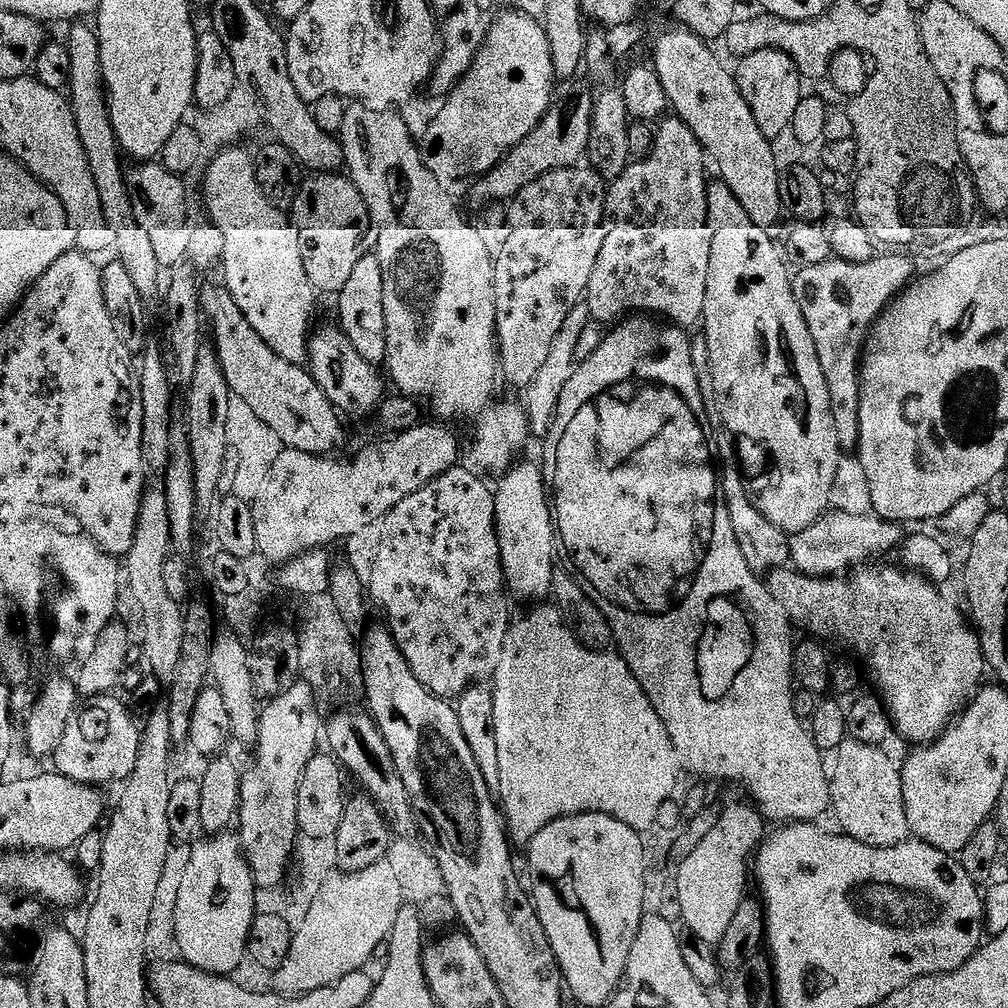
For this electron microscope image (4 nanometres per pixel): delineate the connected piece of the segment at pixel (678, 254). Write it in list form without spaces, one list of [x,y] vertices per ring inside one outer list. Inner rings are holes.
[[[675,114],[665,115],[656,126],[652,149],[625,172],[618,173],[612,185],[602,192],[604,221],[596,228],[596,249],[590,252],[582,304],[585,304],[588,316],[604,326],[619,321],[625,313],[655,314],[677,326],[699,325],[704,315],[706,290],[702,271],[702,236],[700,240],[702,217],[706,212],[704,149],[698,138],[694,138],[690,126],[683,124]]]

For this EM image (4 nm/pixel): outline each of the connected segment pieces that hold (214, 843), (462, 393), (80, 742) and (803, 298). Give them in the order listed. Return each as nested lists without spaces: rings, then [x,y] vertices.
[[[216,834],[201,839],[191,852],[188,873],[176,896],[176,944],[180,947],[179,955],[185,964],[198,970],[231,977],[232,971],[248,956],[248,939],[252,934],[252,923],[258,915],[256,880],[235,835]]]
[[[352,102],[345,107],[344,117],[340,123],[338,139],[344,151],[344,162],[347,175],[356,186],[357,197],[362,201],[362,208],[368,211],[368,220],[372,223],[372,236],[376,239],[374,255],[378,262],[378,270],[382,270],[382,302],[386,310],[386,372],[397,384],[399,391],[405,396],[419,398],[421,401],[429,400],[432,408],[437,412],[439,419],[444,422],[452,420],[473,420],[476,423],[476,452],[480,460],[488,468],[493,468],[499,474],[507,473],[517,463],[520,451],[528,444],[530,439],[528,413],[518,403],[503,404],[500,400],[492,400],[492,391],[496,388],[498,380],[498,345],[496,343],[496,311],[492,301],[492,274],[488,267],[488,257],[484,250],[481,233],[476,233],[464,221],[464,216],[452,205],[450,197],[444,193],[445,185],[431,172],[420,157],[420,149],[414,136],[408,133],[404,120],[396,110],[377,110],[375,107]]]
[[[112,694],[101,696],[72,720],[60,748],[54,753],[55,771],[59,775],[93,786],[119,785],[132,776],[140,757],[142,728],[140,724],[136,725],[127,706],[116,698]]]
[[[876,254],[865,260],[819,259],[798,268],[790,276],[792,289],[798,306],[802,306],[802,318],[810,326],[822,374],[826,374],[834,430],[841,449],[855,453],[860,446],[860,362],[864,342],[892,297],[909,283],[908,260],[904,256]]]

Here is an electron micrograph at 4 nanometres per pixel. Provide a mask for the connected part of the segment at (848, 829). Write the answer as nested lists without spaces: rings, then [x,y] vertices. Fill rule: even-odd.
[[[849,739],[838,749],[834,768],[834,813],[840,819],[843,835],[875,848],[897,848],[909,839],[908,814],[904,801],[904,774],[899,763],[892,761],[881,750]]]

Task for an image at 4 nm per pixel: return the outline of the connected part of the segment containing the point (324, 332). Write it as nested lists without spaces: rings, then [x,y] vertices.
[[[339,327],[318,328],[311,333],[306,364],[313,378],[318,382],[318,386],[326,394],[326,398],[330,398],[337,412],[345,417],[368,416],[375,408],[377,411],[386,399],[385,377],[381,369],[377,365],[366,362],[366,358],[362,358],[362,354],[354,350],[350,338],[345,332],[340,331]]]

